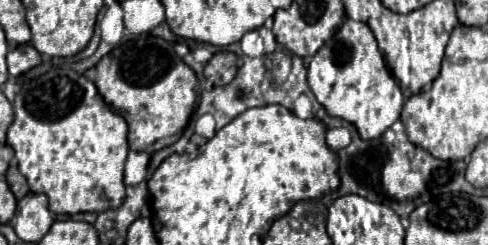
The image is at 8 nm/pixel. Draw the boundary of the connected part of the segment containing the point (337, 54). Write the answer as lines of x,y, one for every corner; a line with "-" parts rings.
345,20
339,32
313,58
307,70
309,88
331,116
351,122
363,140
381,136
401,114
403,94
389,72
371,28
365,22

